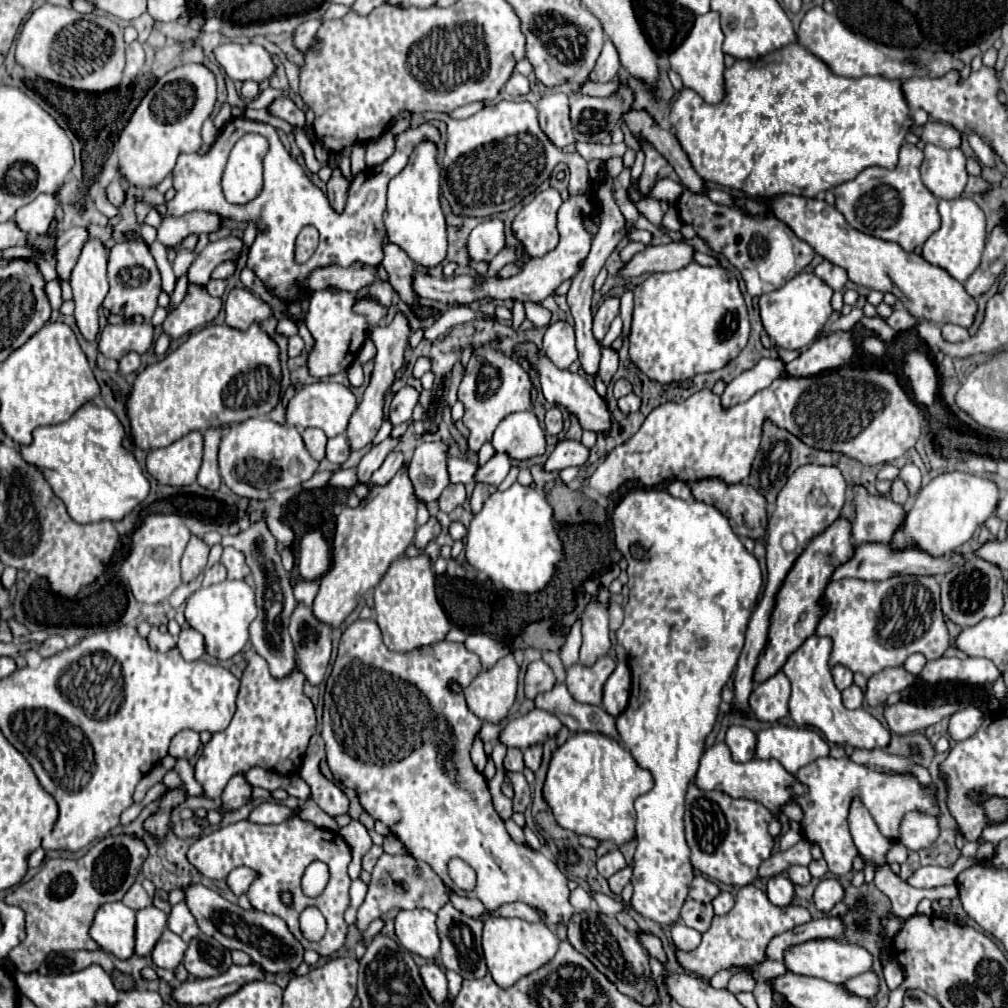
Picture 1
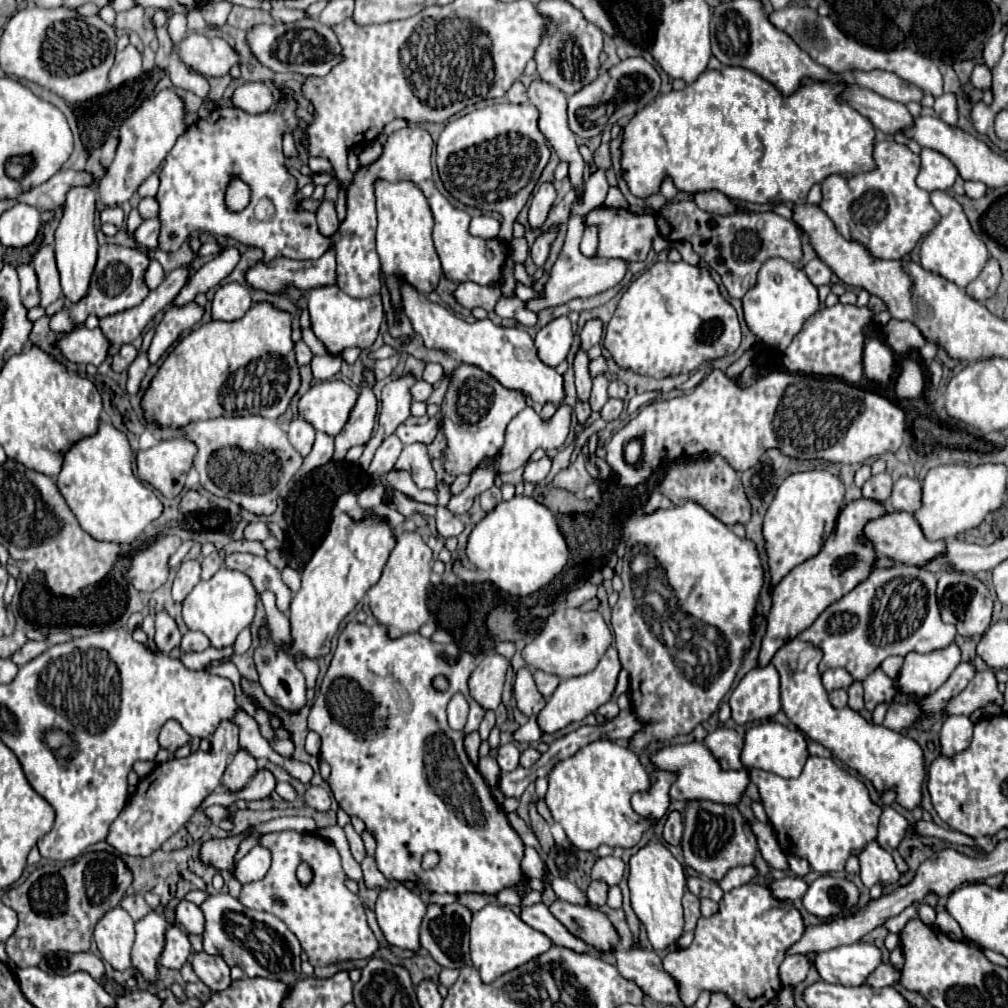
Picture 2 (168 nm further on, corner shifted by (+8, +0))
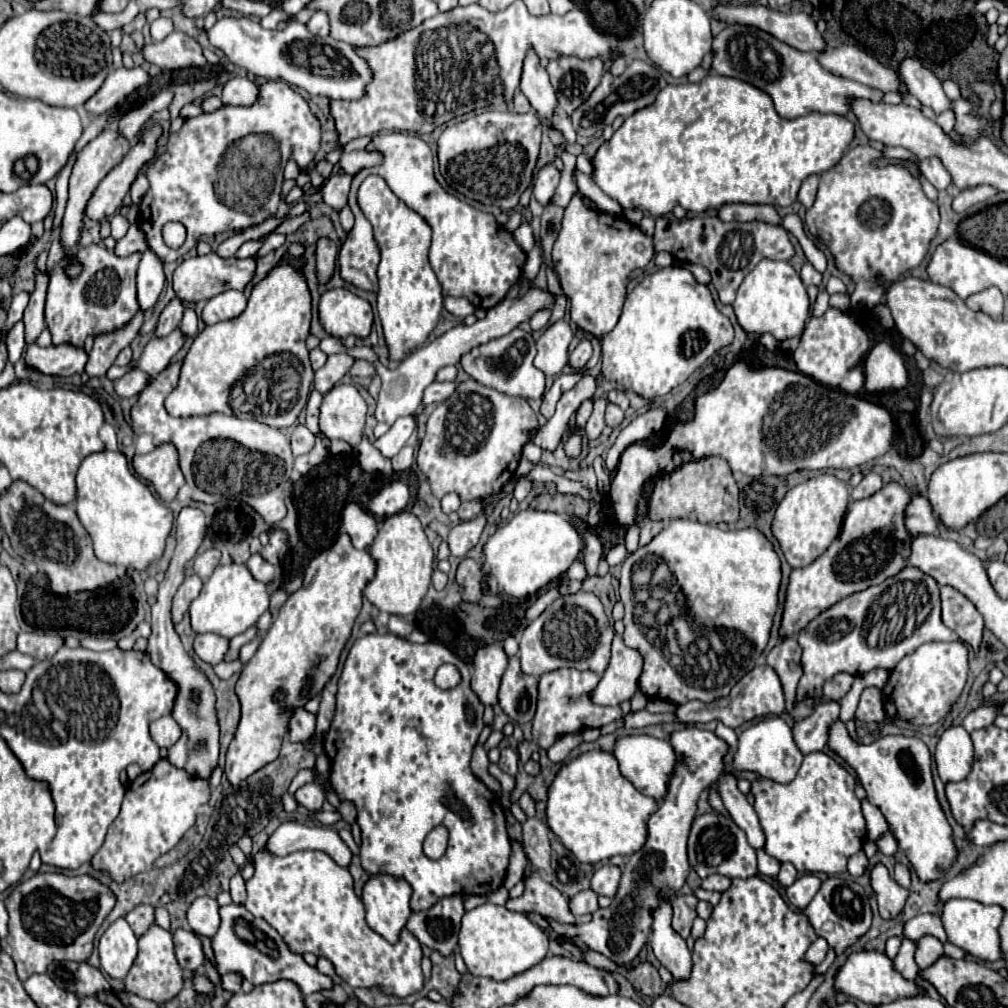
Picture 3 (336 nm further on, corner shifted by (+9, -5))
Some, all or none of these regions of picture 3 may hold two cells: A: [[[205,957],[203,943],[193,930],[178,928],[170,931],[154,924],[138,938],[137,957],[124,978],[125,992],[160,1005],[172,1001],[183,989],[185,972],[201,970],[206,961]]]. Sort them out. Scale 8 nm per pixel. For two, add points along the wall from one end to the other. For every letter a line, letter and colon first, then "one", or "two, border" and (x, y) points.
A: two, border (171, 931), (176, 960), (185, 971)

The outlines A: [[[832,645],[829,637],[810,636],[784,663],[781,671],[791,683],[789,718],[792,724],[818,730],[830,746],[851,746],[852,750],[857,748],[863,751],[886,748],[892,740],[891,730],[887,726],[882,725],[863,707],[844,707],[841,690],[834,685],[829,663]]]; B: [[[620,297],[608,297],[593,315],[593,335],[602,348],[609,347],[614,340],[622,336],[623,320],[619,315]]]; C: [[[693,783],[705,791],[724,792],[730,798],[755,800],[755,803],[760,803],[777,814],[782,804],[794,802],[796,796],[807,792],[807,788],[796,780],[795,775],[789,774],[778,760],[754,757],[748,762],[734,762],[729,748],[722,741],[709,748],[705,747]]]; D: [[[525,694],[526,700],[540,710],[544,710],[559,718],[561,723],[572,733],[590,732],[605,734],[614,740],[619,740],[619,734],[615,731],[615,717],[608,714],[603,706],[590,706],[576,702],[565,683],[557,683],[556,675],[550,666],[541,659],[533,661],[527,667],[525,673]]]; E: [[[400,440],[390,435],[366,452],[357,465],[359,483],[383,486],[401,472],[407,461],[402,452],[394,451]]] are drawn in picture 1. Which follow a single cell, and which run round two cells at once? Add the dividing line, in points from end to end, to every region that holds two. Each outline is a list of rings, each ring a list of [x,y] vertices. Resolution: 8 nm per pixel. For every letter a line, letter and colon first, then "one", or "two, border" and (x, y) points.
A: one
B: two, border (618, 314), (609, 323), (609, 327), (601, 341)
C: one
D: two, border (557, 684), (548, 691), (540, 692), (532, 702)
E: two, border (393, 451), (371, 474), (370, 481)

